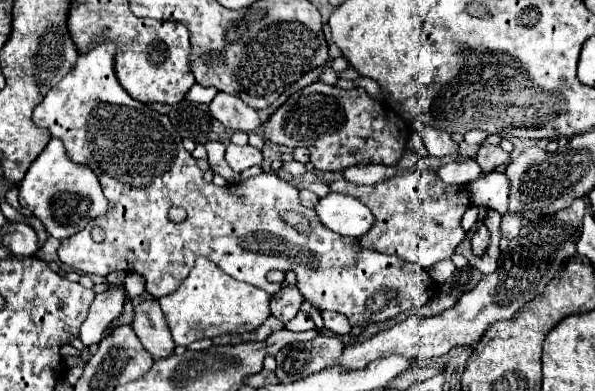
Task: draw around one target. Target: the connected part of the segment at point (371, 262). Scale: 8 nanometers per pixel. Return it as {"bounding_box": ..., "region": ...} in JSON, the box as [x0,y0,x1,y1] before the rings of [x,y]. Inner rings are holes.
{"bounding_box":[32,41,432,325],"region":[[[104,41],[98,47],[90,49],[88,53],[82,53],[76,65],[68,71],[68,75],[64,75],[64,79],[48,91],[48,95],[34,109],[34,115],[32,115],[38,127],[46,127],[52,133],[52,137],[60,137],[64,141],[72,161],[86,163],[94,169],[104,189],[104,195],[112,205],[112,211],[108,211],[104,217],[88,223],[86,229],[82,229],[80,233],[60,243],[58,257],[62,263],[66,263],[72,269],[92,273],[92,275],[104,275],[104,277],[110,271],[140,273],[146,277],[146,291],[152,293],[156,299],[176,291],[178,285],[188,275],[188,271],[192,269],[194,259],[200,255],[210,257],[224,273],[232,275],[234,279],[262,287],[270,295],[276,291],[274,291],[274,285],[266,279],[266,275],[276,269],[282,273],[294,271],[298,277],[298,289],[304,295],[304,299],[308,299],[320,311],[322,309],[340,311],[342,315],[348,317],[350,325],[384,321],[398,315],[400,311],[406,311],[412,307],[424,307],[428,303],[432,295],[408,295],[408,287],[410,285],[414,287],[414,281],[416,285],[420,285],[424,277],[424,269],[400,259],[398,255],[384,255],[372,249],[362,249],[356,239],[348,239],[348,237],[344,239],[328,231],[328,227],[324,227],[320,219],[316,219],[316,211],[300,203],[298,189],[278,179],[276,173],[260,173],[236,185],[224,185],[224,187],[206,183],[202,177],[202,169],[196,165],[196,159],[182,147],[182,137],[172,127],[170,119],[150,109],[148,105],[134,101],[118,83],[116,71],[114,71],[114,57],[116,57],[116,45],[112,41]],[[174,205],[180,205],[188,211],[188,221],[172,223],[168,219],[168,211]],[[288,209],[304,213],[310,219],[310,225],[312,225],[310,237],[298,235],[292,227],[282,223],[278,215]],[[94,227],[100,227],[104,231],[106,239],[102,243],[96,243],[92,239]],[[376,289],[386,293],[396,293],[396,297],[392,297],[392,303],[386,303],[384,309],[370,313],[366,301],[370,299],[370,295],[376,295]]]}

